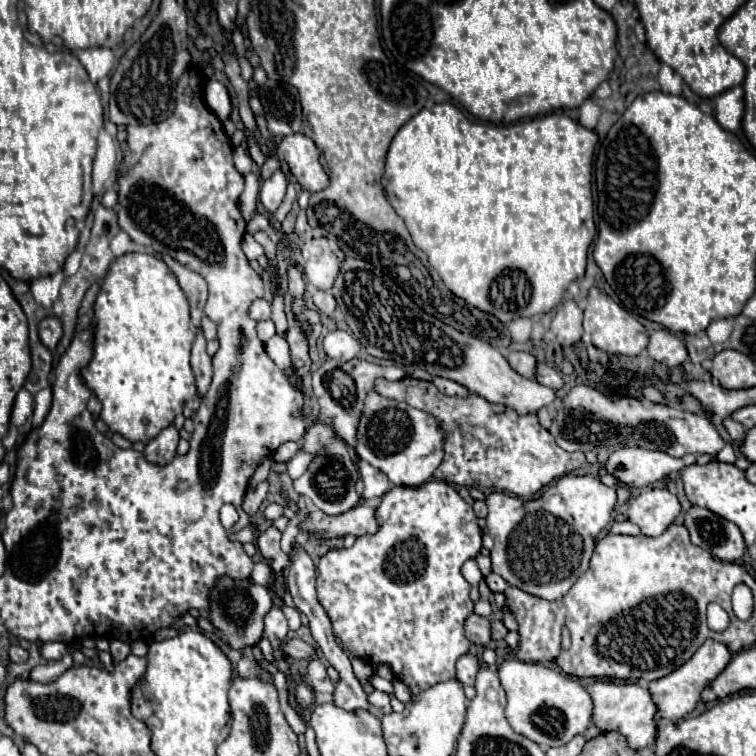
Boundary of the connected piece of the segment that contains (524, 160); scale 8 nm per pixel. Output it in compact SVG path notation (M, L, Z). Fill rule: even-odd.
M452 102L434 104L432 108L420 110L416 116L412 116L394 136L388 158L386 158L385 170L382 176L382 186L388 202L396 210L396 214L404 220L408 232L412 234L414 244L426 252L428 262L436 272L440 274L446 288L464 298L468 304L494 314L498 320L508 324L510 320L518 316L534 316L550 312L564 296L568 284L571 286L571 298L575 301L585 298L589 288L593 285L592 278L585 278L587 267L588 249L595 240L597 227L594 222L594 202L592 199L592 169L594 146L598 142L598 136L594 130L584 128L580 122L572 120L562 112L552 112L529 120L521 120L510 125L482 124L471 120Z

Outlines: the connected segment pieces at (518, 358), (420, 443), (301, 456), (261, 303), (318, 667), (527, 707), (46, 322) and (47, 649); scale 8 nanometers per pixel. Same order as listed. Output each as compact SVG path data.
M510 352L506 356L508 364L524 378L534 378L534 366L536 366L536 358L532 354L526 352Z
M370 390L356 430L356 454L382 470L394 486L420 486L428 482L442 462L442 446L444 428L440 428L440 422L432 414Z
M298 452L298 454L288 462L288 476L290 476L290 478L300 478L300 476L306 472L310 460L312 460L310 454Z
M256 298L256 300L250 304L250 316L252 316L254 320L268 320L268 318L270 318L270 304L268 304L268 300Z
M312 658L312 660L310 660L306 678L308 678L308 682L314 686L316 692L320 692L320 694L332 694L334 684L332 684L332 680L328 678L328 674L326 674L326 666L322 664L320 658Z
M518 658L504 660L498 666L498 678L508 696L506 718L516 734L522 734L542 746L562 746L576 734L584 734L592 720L592 698L584 686L550 668L536 662L522 662Z
M44 318L38 326L38 334L40 334L40 340L42 344L48 348L48 350L54 350L60 336L62 336L62 326L60 326L60 320L58 318Z
M48 642L48 644L44 644L40 648L40 652L42 652L42 656L46 660L60 660L62 654L66 652L66 644L62 644L62 642Z

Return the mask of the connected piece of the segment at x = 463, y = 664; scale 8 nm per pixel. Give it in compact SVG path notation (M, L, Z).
M464 654L458 664L456 664L456 678L462 682L462 684L470 684L474 686L474 678L476 678L476 672L480 670L480 662L474 654Z

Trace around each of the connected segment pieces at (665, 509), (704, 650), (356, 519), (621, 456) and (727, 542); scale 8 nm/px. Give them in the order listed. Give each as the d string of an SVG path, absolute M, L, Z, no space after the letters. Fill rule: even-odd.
M664 486L650 488L628 502L626 514L644 536L660 536L680 514L680 502Z
M706 640L684 666L676 668L676 672L670 672L668 676L664 676L660 680L650 682L648 690L658 706L658 718L660 720L662 718L680 720L680 718L684 718L684 714L692 712L700 700L700 692L706 688L706 682L710 684L728 666L730 660L732 660L732 652L726 644L720 644L716 640ZM710 642L712 642L712 648L710 648ZM706 676L708 676L708 680L706 680Z
M354 506L348 512L328 516L326 512L320 512L318 508L312 508L308 512L308 518L304 518L300 524L300 530L310 534L310 538L330 540L330 538L344 538L348 534L364 536L376 532L376 516L372 506Z
M620 448L616 450L608 462L606 472L614 474L622 482L630 484L632 488L642 488L648 484L654 484L656 480L662 480L664 476L672 472L680 472L682 468L696 462L692 454L674 458L666 452L658 450L644 450L644 448Z
M692 506L684 514L684 526L690 532L692 544L708 550L724 562L736 562L744 554L744 538L736 524L708 512L708 508Z

